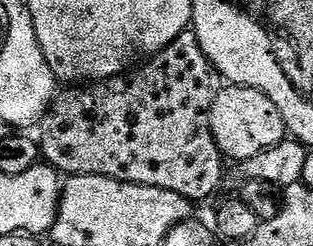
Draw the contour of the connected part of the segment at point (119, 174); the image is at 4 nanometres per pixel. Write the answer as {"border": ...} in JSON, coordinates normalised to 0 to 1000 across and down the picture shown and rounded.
{"border":[[[623,126],[588,130],[565,163],[543,171],[498,228],[479,228],[444,268],[425,272],[393,309],[367,309],[348,325],[284,337],[278,350],[217,350],[169,402],[153,455],[121,508],[121,581],[131,638],[163,679],[195,707],[217,715],[335,715],[355,732],[374,732],[393,748],[438,748],[441,756],[479,756],[543,772],[556,789],[581,789],[597,813],[636,821],[665,813],[703,764],[703,728],[716,715],[719,638],[706,634],[696,593],[684,577],[684,545],[671,528],[671,447],[684,431],[684,398],[696,398],[709,354],[709,313],[700,285],[674,260],[633,171]]]}

